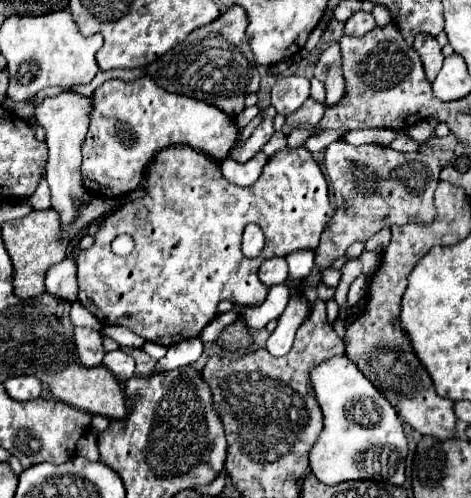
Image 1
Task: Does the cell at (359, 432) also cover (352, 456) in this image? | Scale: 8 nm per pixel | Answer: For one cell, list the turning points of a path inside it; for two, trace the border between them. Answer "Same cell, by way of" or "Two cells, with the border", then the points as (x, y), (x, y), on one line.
Same cell, by way of (352, 444)

